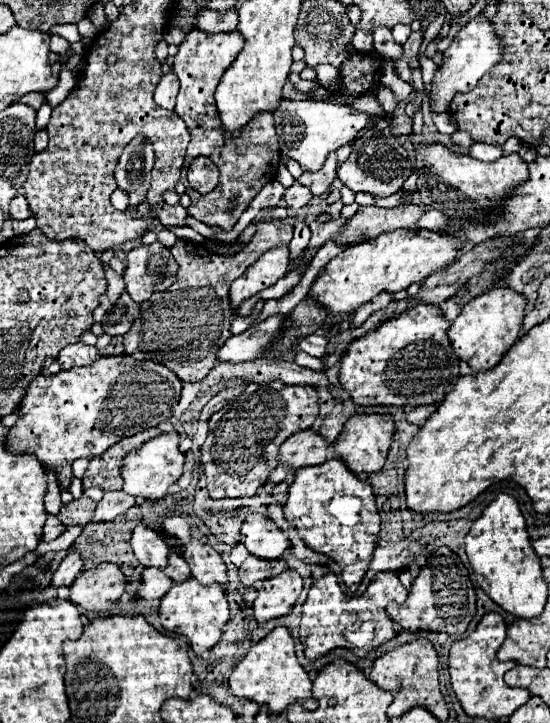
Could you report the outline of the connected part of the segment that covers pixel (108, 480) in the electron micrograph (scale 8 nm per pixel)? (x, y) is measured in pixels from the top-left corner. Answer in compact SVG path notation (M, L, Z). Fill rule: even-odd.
M148 428L142 430L134 436L122 438L120 442L112 444L104 454L90 458L88 470L84 472L82 478L82 486L90 488L90 486L100 486L104 490L122 490L122 476L120 476L120 460L128 454L128 450L138 448L144 440L148 440L150 436L158 436L160 428Z

